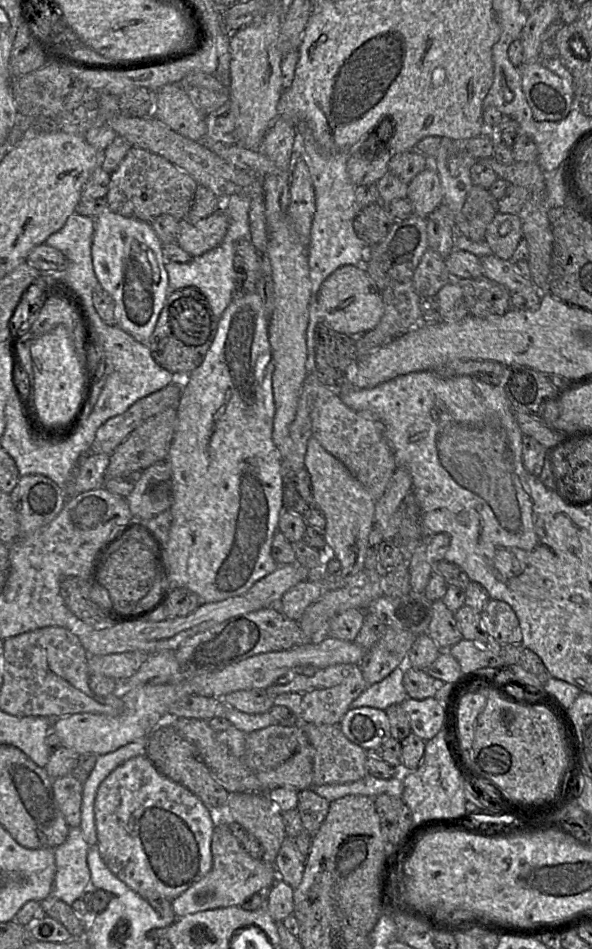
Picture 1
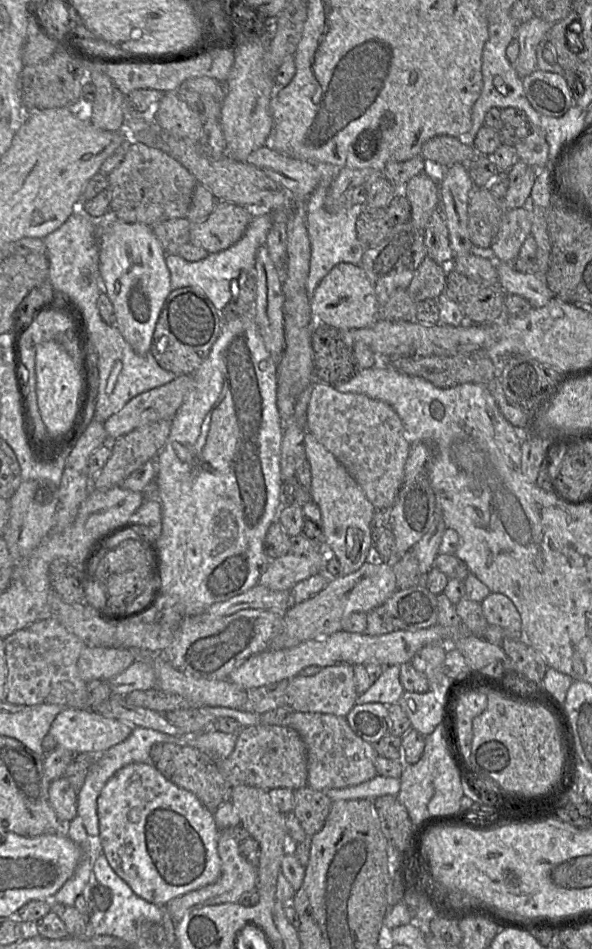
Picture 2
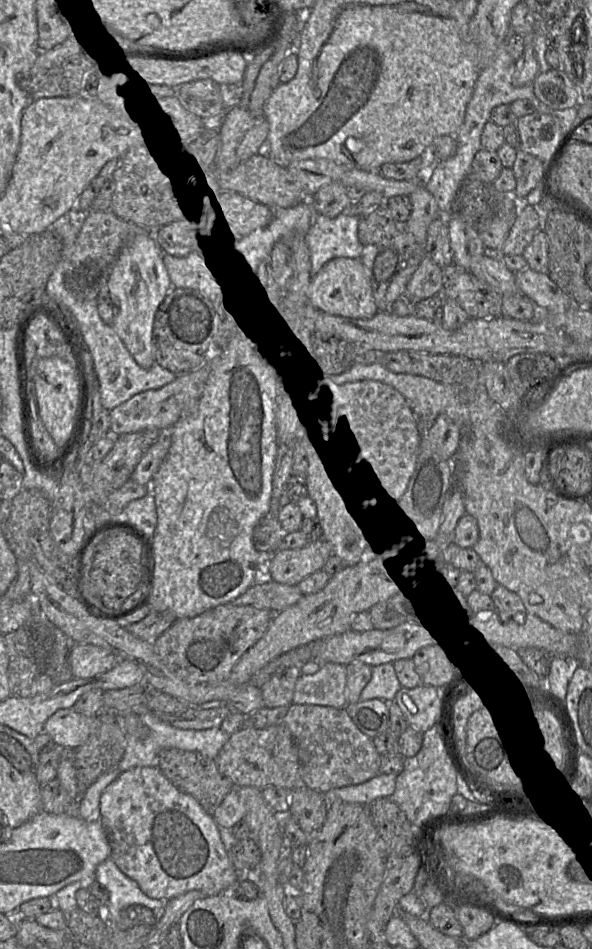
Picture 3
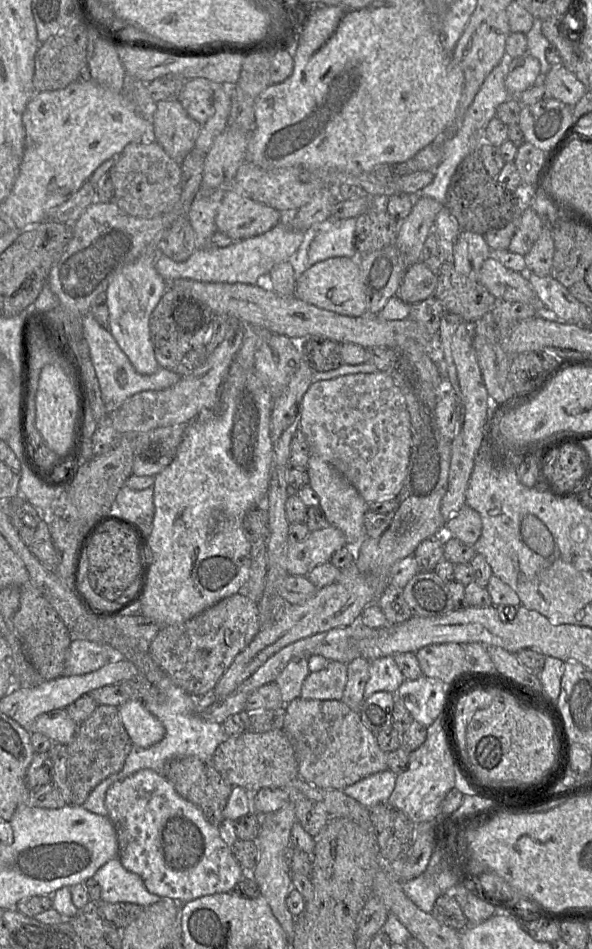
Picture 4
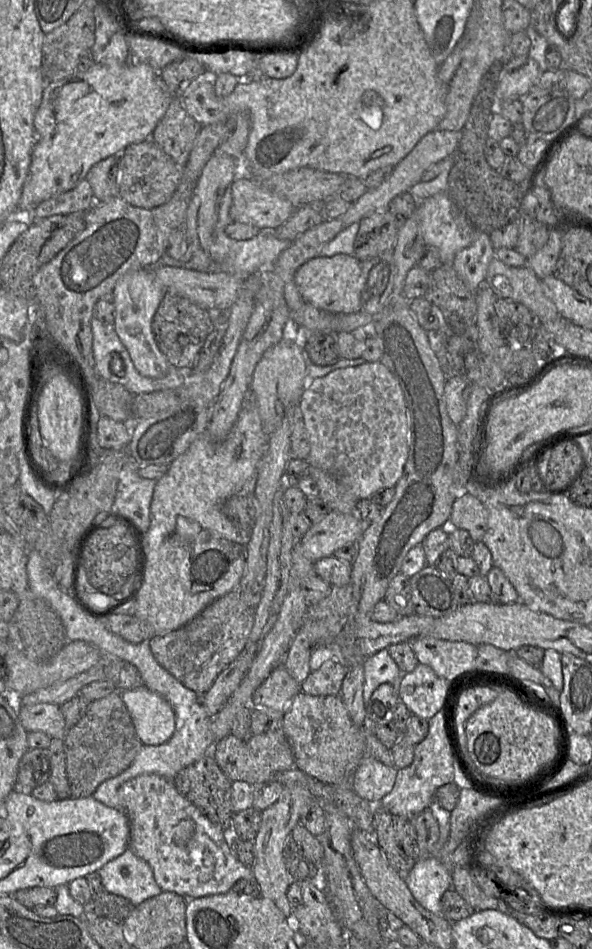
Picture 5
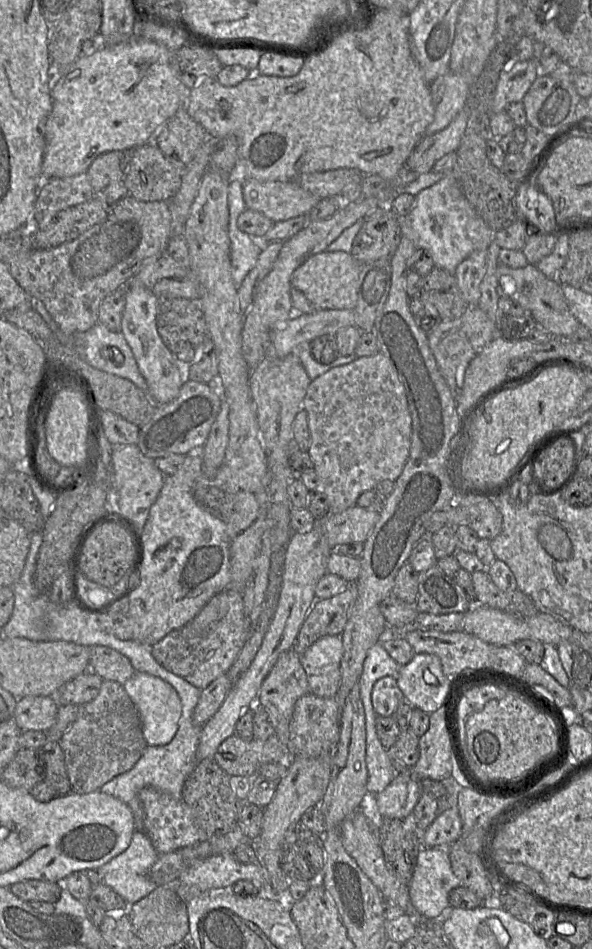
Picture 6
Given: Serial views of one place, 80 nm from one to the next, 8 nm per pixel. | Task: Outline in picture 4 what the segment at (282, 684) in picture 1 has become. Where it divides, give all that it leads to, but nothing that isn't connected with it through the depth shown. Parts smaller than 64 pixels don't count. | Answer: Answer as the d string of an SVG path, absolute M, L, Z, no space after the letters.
M328 661L323 669L307 675L299 697L308 700L342 700L346 682L347 664Z

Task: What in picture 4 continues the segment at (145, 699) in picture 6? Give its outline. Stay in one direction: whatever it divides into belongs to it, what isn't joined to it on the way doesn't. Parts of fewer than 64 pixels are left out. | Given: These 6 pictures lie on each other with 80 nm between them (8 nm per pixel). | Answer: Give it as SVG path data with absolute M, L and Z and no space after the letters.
M131 700L121 705L119 716L134 745L150 747L161 741L165 735L161 721L140 700Z

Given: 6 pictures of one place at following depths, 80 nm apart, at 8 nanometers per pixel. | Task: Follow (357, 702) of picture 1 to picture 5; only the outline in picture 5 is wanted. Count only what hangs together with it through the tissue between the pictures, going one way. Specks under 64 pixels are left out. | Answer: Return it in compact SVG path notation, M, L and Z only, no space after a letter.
M382 649L363 660L365 708L373 692L384 683L396 684L402 672L390 656L388 649Z

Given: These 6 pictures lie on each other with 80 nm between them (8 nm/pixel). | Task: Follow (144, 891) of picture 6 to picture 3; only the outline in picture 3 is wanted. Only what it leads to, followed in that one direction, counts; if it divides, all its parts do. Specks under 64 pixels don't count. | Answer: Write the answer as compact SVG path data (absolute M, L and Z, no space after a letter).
M111 857L98 864L93 879L108 891L108 900L102 907L102 912L103 919L110 923L112 931L117 914L126 906L139 904L149 908L155 914L160 914L164 908L164 900L150 898L144 894L137 882L125 875Z

